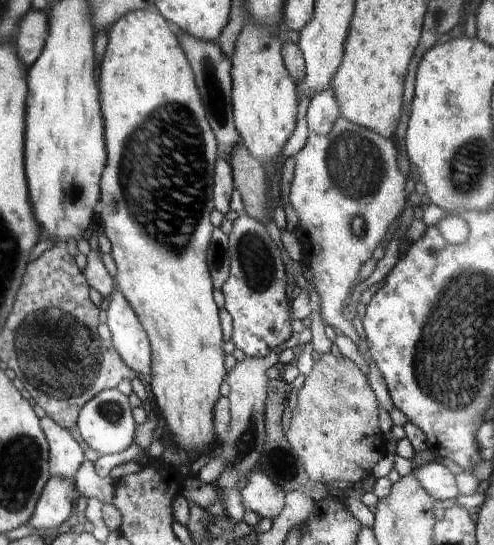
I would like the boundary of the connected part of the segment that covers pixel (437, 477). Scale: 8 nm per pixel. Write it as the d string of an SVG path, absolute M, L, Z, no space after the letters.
M441 462L423 464L415 470L415 476L420 478L421 485L438 500L455 499L459 495L457 482L449 468L441 466Z

